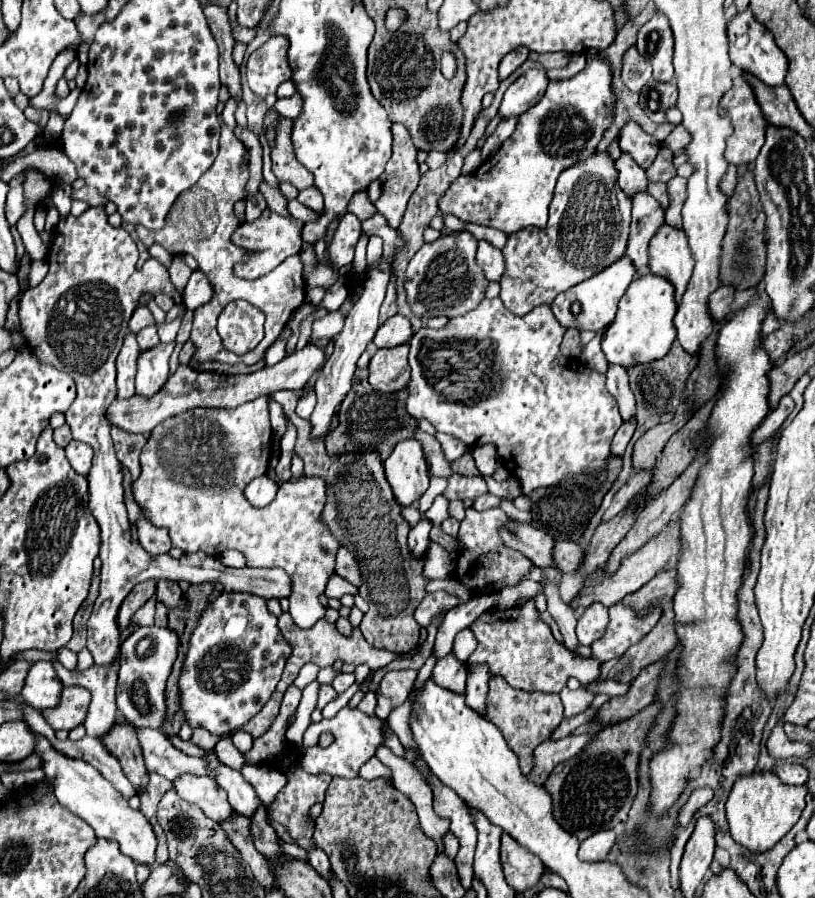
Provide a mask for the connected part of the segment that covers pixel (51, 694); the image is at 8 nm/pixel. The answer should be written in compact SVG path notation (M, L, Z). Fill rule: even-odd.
M37 661L29 669L21 695L23 695L25 703L43 711L43 709L57 707L57 703L61 699L61 691L63 691L63 683L57 677L53 665L47 661Z

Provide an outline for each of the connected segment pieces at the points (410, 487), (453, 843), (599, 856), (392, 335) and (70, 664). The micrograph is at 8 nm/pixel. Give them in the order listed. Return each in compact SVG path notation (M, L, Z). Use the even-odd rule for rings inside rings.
M405 439L397 443L383 465L387 483L403 507L413 505L427 491L429 475L423 459L423 449L417 439Z
M449 831L449 833L443 837L443 843L445 843L445 855L453 861L455 855L457 855L457 851L459 851L459 841L457 841L457 837Z
M613 829L611 831L599 831L581 843L579 857L583 861L603 861L615 841L617 841L617 835Z
M393 315L385 321L383 327L379 327L373 343L377 347L397 347L397 345L405 345L411 339L411 335L413 329L409 319L403 315Z
M63 647L63 649L59 649L59 661L61 661L61 665L63 665L65 669L73 671L73 669L77 667L77 653L73 653L73 651L69 651L67 647Z

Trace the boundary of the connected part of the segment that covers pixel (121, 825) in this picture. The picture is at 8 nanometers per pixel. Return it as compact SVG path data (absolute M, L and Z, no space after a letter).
M37 735L37 753L41 753L45 759L43 763L45 777L55 781L55 797L63 807L83 817L99 837L113 839L119 845L121 853L131 857L135 863L147 865L147 867L155 863L157 837L153 835L151 823L143 817L139 809L131 809L129 803L121 797L121 793L115 791L115 787L111 787L111 783L95 767L91 767L81 759L69 759L57 753L51 747L51 743L41 735Z

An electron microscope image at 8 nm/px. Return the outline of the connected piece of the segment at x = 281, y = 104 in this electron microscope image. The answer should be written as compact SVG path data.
M295 93L295 95L287 97L287 99L277 99L275 105L273 105L273 109L275 109L277 113L281 113L283 117L295 119L295 117L301 113L301 103L303 103L301 97Z

